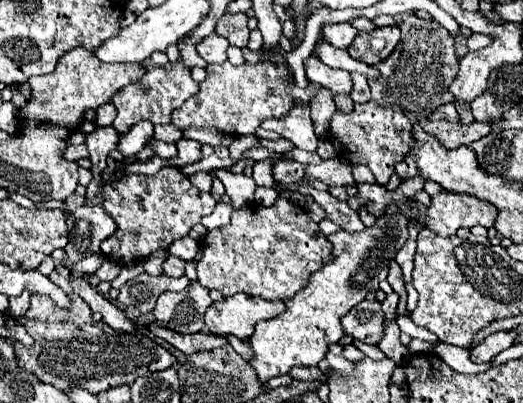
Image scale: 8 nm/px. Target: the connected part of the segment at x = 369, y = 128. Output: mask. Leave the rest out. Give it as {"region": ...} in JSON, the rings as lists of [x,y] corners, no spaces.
{"region":[[[369,101],[363,105],[355,105],[351,115],[337,111],[331,119],[329,141],[337,149],[339,159],[349,161],[351,165],[367,165],[375,175],[377,183],[385,185],[393,175],[397,161],[405,157],[403,153],[409,153],[409,141],[413,147],[413,133],[409,133],[409,127],[411,121],[403,113],[379,107],[375,101]]]}

